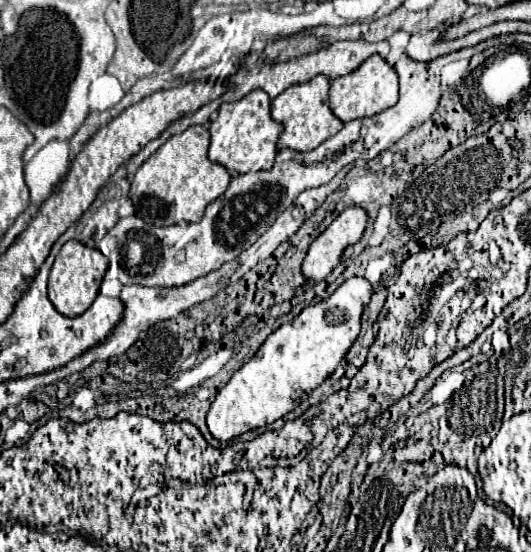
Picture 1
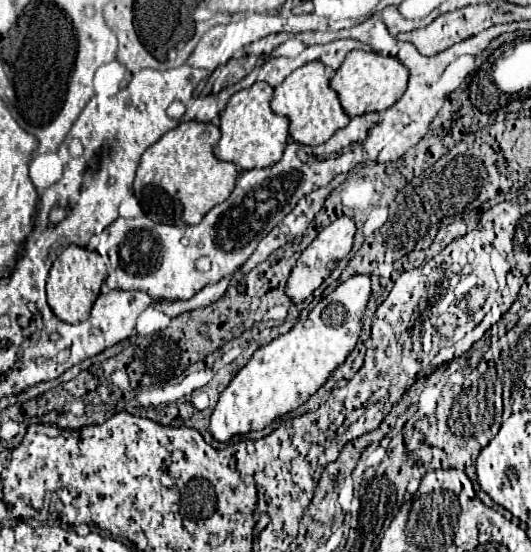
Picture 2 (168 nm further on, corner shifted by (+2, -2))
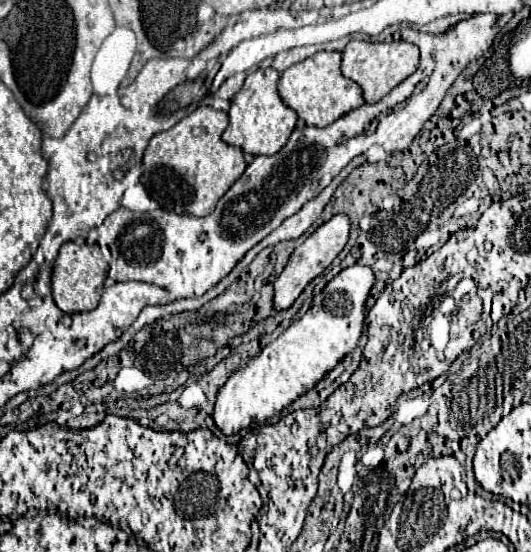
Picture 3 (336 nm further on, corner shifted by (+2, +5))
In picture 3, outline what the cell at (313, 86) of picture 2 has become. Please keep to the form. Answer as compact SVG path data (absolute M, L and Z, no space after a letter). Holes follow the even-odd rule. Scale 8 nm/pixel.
M316 52L314 56L284 70L278 82L278 94L282 102L298 114L300 120L316 128L324 128L364 104L362 90L358 88L358 84L346 80L340 72L338 52Z

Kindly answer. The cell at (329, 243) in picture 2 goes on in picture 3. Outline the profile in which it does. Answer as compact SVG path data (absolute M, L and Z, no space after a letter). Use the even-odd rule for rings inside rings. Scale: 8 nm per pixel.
M336 214L332 216L328 222L324 222L316 232L312 232L290 256L284 272L278 276L278 280L274 282L274 308L276 310L286 310L294 304L294 300L302 294L302 290L318 276L322 274L332 260L344 250L346 242L348 242L348 234L350 234L350 220L346 214Z

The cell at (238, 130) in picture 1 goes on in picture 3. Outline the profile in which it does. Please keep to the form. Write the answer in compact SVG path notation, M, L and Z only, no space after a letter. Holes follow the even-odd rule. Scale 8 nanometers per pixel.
M274 68L256 70L246 76L242 90L230 100L230 110L228 110L230 124L222 134L222 140L226 144L236 146L244 154L252 154L252 156L260 156L260 154L272 156L284 148L284 144L288 142L294 130L298 116L292 108L282 104L276 90L278 80L280 80L280 74Z

